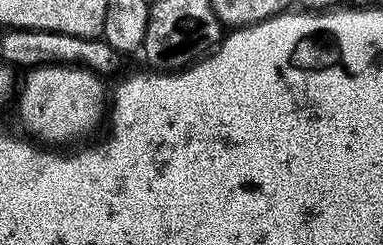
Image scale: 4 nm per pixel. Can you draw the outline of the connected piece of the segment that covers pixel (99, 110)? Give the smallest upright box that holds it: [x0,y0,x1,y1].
[16,63,108,145]

